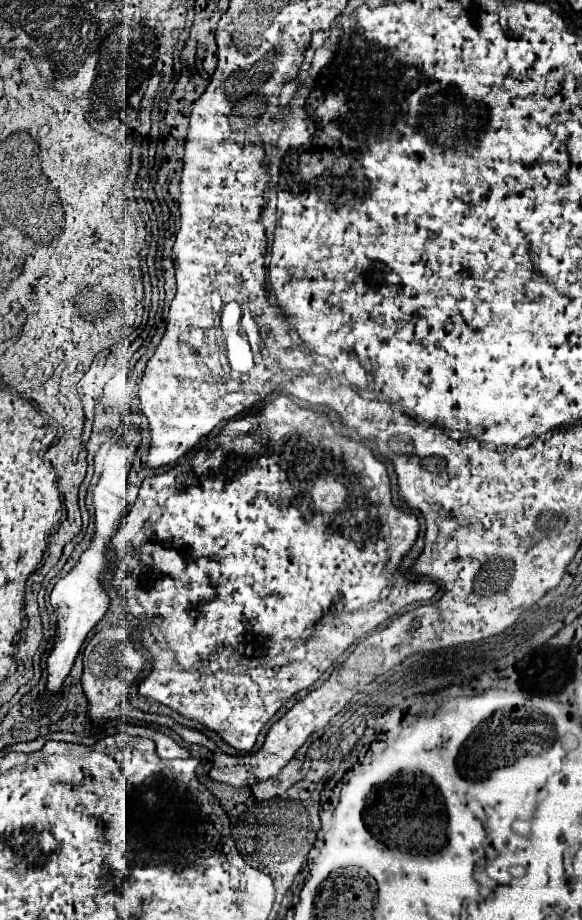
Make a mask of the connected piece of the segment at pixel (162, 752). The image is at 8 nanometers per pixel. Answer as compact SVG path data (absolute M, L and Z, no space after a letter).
M142 727L142 735L154 739L156 743L156 751L162 759L176 759L176 757L190 757L190 751L186 747L180 747L170 735L162 733L162 731L154 731L148 727Z

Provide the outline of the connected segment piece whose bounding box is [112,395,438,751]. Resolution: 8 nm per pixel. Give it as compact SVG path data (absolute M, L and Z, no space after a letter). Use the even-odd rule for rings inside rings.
M276 397L266 403L258 413L250 413L246 417L230 421L222 433L214 439L208 439L206 445L190 459L192 469L174 469L166 475L148 477L140 487L140 495L136 503L130 507L126 517L122 519L116 535L112 537L112 545L118 553L118 569L112 579L112 585L126 597L128 613L139 618L141 642L158 642L154 651L156 667L154 671L140 681L138 693L144 697L152 697L148 693L156 691L154 701L176 709L184 717L196 719L202 725L218 731L226 743L230 743L238 751L250 751L260 735L262 727L272 719L272 715L286 705L298 691L310 687L318 681L334 661L360 637L372 633L380 623L396 615L406 605L428 601L438 591L438 585L432 581L408 581L400 571L400 559L406 551L410 551L412 543L418 537L418 521L414 515L398 509L392 503L390 493L390 479L382 461L378 461L370 447L362 445L360 441L352 441L340 433L336 433L326 419L326 415L316 413L312 409L304 409L294 403L290 397ZM218 617L232 619L232 623L220 623ZM228 625L234 629L238 627L238 647L234 647L234 639L222 639L220 633L228 633Z

